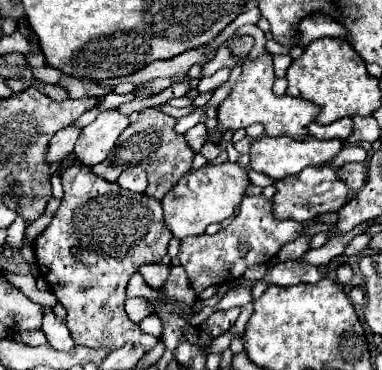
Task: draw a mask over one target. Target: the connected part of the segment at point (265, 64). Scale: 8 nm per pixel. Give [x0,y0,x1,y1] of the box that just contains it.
[207,54,319,140]

